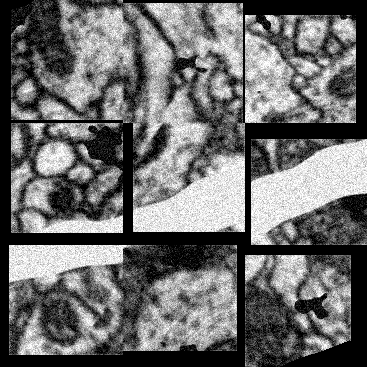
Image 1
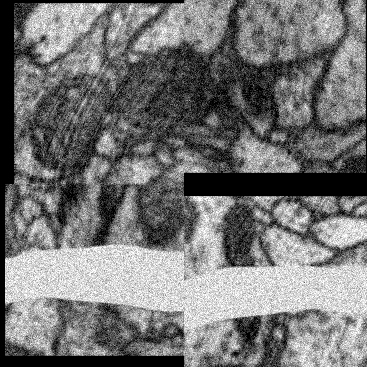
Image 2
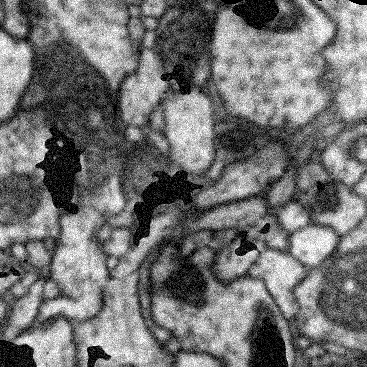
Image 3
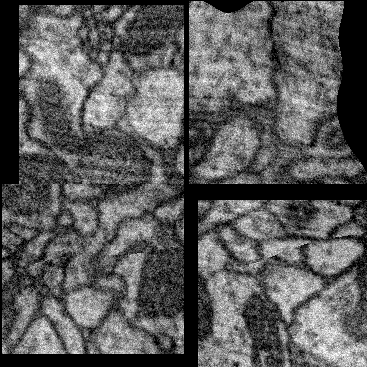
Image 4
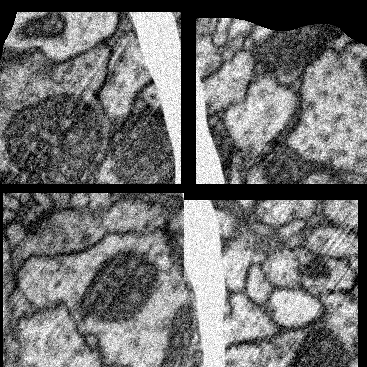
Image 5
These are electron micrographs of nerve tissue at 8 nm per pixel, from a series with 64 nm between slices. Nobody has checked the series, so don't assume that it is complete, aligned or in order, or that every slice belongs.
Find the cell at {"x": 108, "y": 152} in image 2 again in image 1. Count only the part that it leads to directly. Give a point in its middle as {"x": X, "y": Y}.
{"x": 220, "y": 89}

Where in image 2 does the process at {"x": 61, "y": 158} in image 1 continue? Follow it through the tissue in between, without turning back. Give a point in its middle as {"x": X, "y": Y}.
{"x": 340, "y": 233}

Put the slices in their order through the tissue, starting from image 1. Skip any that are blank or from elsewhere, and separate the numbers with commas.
1, 3, 4, 5, 2

